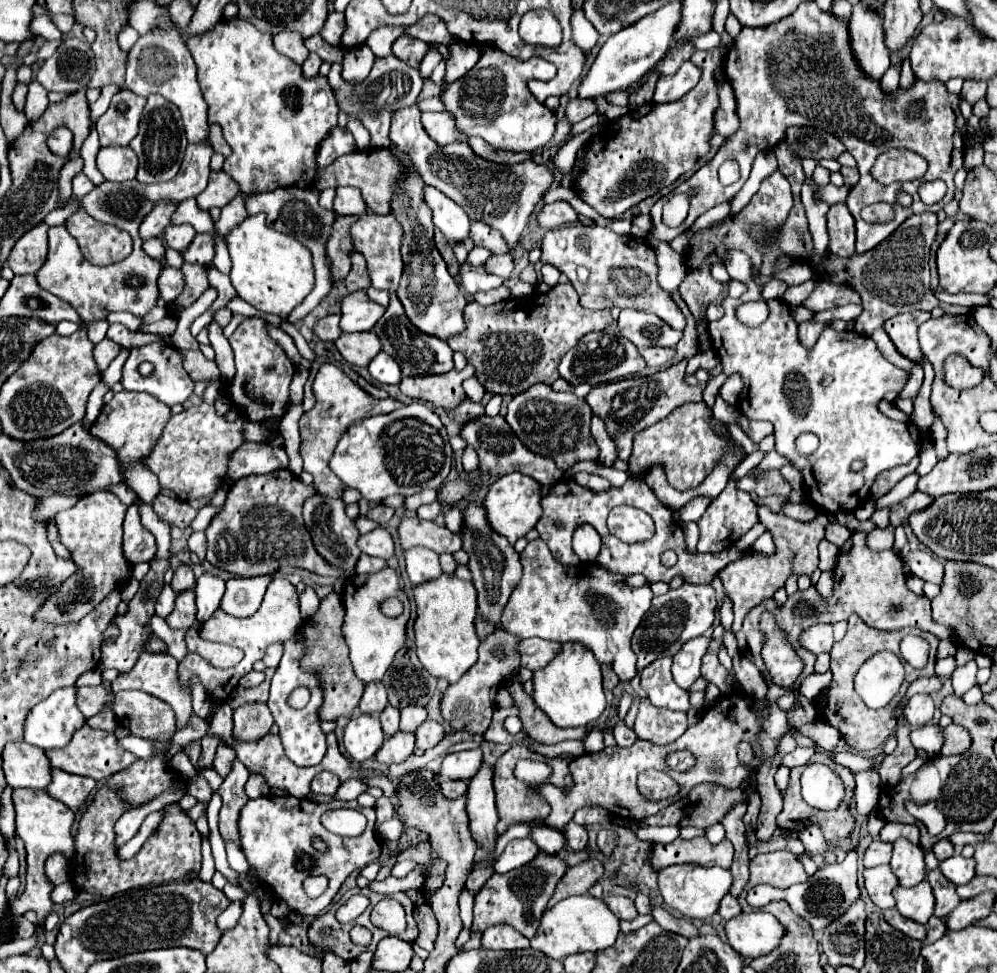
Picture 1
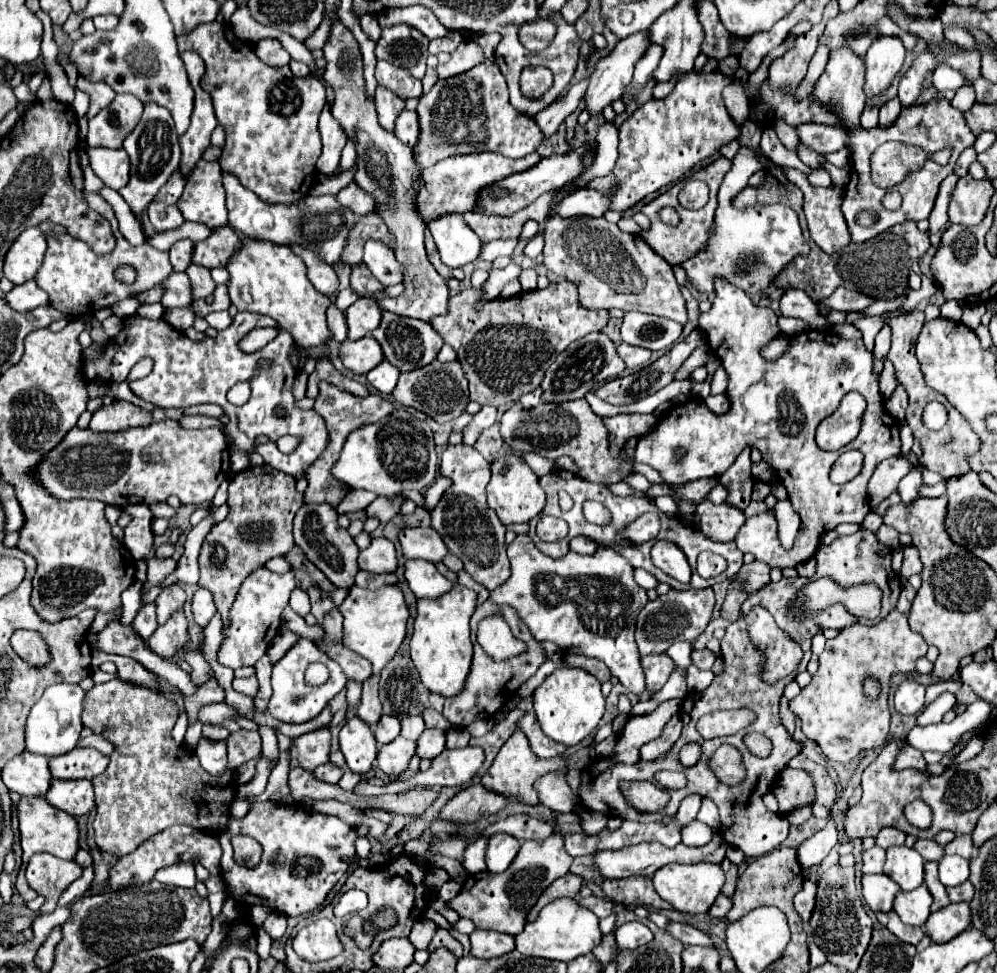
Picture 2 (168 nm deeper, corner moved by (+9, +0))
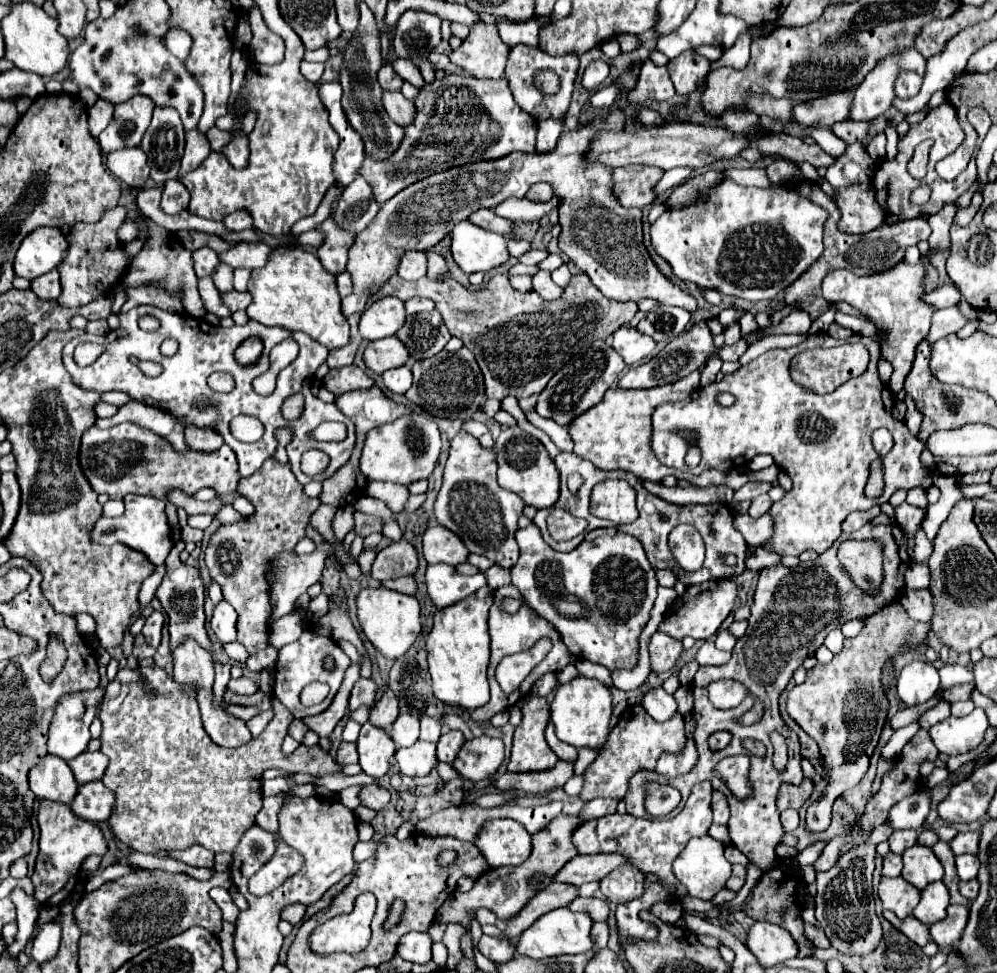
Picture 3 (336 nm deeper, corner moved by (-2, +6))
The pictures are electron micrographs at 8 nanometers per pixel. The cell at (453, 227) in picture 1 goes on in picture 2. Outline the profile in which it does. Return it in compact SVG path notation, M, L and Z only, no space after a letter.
M444 214L434 218L428 222L428 230L446 266L460 268L478 258L482 242L464 222L462 214Z

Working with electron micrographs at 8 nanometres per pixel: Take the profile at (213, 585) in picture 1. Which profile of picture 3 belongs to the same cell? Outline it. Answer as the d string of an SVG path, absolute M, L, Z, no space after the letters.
M225 600L221 604L217 604L213 618L211 618L211 628L223 644L237 640L235 624L237 624L237 612L233 610L233 606Z

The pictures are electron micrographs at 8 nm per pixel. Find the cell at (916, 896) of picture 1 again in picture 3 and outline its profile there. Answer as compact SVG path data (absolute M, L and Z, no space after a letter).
M933 882L921 892L921 900L913 910L913 916L923 924L931 926L947 916L949 906L949 890L943 882Z

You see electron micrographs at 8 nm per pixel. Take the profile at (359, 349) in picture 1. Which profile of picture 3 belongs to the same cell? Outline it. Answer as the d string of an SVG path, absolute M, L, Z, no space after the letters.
M395 336L373 340L365 350L365 364L375 374L383 374L385 370L405 366L407 362L409 362L409 352L405 350L403 342L399 342Z

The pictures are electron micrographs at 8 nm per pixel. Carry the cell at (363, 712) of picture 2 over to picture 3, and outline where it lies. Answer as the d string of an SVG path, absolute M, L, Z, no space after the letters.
M387 690L383 694L383 698L379 698L379 702L375 704L375 708L369 714L369 722L377 728L387 730L387 726L391 726L399 716L399 706L397 706L397 696Z

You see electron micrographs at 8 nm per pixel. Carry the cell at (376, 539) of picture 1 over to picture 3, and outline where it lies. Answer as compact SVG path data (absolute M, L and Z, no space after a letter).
M401 540L401 542L391 542L387 548L383 548L377 554L371 576L379 582L385 582L401 576L413 576L417 568L419 568L419 560L415 546Z

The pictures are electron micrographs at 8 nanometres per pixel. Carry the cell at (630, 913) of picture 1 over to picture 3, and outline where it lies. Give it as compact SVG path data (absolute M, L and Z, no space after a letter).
M575 898L567 904L571 912L587 912L593 922L605 922L609 914L609 902L601 898Z

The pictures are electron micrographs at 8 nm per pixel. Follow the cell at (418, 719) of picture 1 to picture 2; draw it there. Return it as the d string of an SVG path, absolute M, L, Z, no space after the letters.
M406 716L402 720L402 732L400 732L400 736L408 738L408 740L416 740L422 734L422 730L424 730L422 716Z

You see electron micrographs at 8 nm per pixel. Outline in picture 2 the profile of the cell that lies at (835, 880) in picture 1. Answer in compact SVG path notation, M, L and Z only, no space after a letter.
M806 880L802 890L794 896L794 908L806 924L810 922L812 910L816 906L816 890L818 890L818 880Z

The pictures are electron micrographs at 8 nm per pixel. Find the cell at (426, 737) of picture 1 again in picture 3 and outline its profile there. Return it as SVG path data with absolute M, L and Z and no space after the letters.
M459 730L445 732L437 742L437 758L439 758L439 762L449 762L451 764L457 758L463 742L465 742L465 738L463 738L463 734Z

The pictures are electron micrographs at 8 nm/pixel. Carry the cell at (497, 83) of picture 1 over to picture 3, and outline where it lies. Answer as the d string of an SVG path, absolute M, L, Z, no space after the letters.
M505 78L433 80L419 90L413 104L417 108L415 120L411 126L405 126L405 136L393 156L387 160L365 158L363 162L361 176L371 184L379 204L387 202L413 182L453 166L495 160L511 152L533 152L537 122L513 102Z

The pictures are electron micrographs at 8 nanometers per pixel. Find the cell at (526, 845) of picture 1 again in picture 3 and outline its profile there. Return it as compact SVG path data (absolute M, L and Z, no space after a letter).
M509 818L487 820L473 844L491 868L517 866L531 854L531 836L519 822Z

